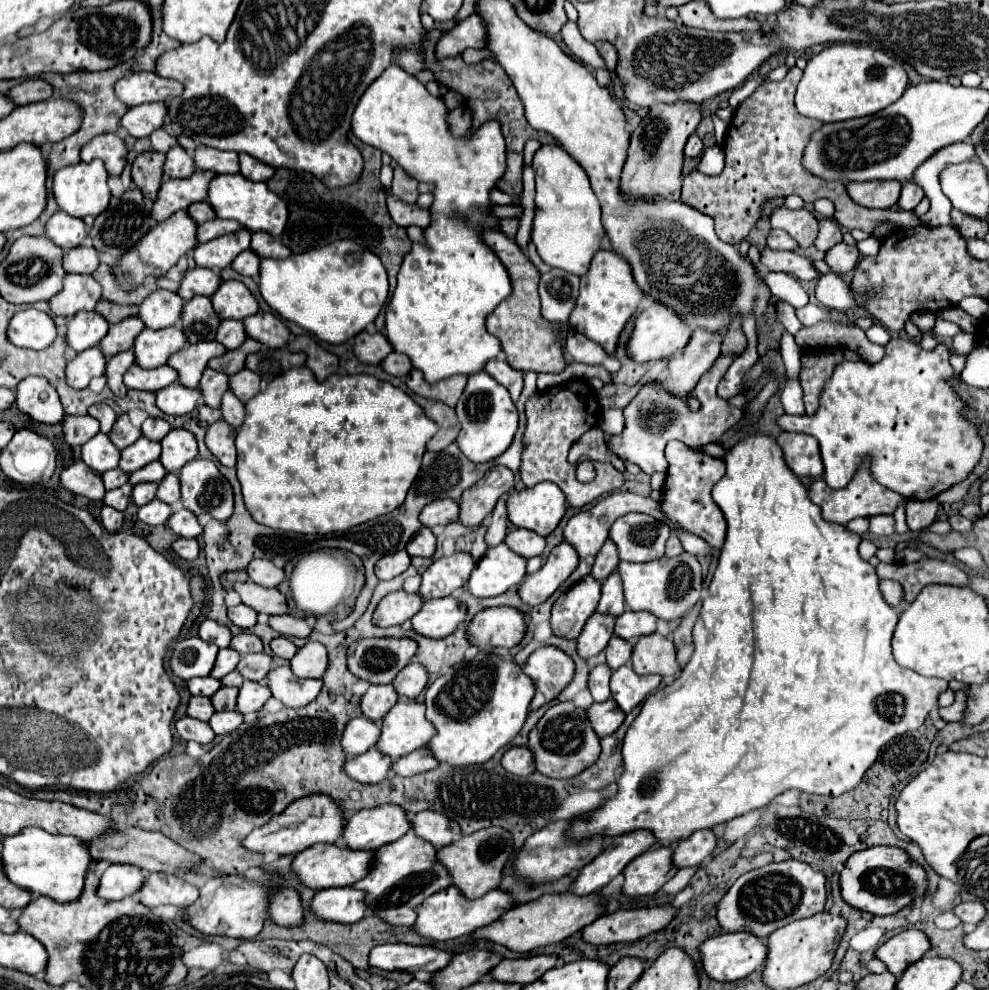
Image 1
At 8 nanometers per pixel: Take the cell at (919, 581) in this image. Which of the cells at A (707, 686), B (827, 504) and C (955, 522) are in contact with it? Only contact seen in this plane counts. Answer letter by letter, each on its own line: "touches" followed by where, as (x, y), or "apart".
A: touches (876, 574)
B: apart
C: apart

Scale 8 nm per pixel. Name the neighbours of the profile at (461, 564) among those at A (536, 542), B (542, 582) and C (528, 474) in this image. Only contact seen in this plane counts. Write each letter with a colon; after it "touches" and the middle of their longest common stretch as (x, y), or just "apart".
A: apart
B: apart
C: apart

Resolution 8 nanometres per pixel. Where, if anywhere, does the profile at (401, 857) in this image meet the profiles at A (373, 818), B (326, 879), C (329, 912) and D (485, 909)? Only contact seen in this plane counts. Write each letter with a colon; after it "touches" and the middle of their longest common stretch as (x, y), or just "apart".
A: touches (393, 841)
B: touches (367, 871)
C: touches (363, 896)
D: touches (423, 901)

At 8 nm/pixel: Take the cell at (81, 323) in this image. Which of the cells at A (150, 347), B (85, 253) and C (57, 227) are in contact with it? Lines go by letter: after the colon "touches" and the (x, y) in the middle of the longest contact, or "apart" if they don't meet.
A: apart
B: apart
C: apart

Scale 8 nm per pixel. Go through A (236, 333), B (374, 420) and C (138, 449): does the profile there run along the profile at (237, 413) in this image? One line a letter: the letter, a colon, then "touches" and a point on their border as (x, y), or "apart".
A: apart
B: touches (243, 417)
C: apart

